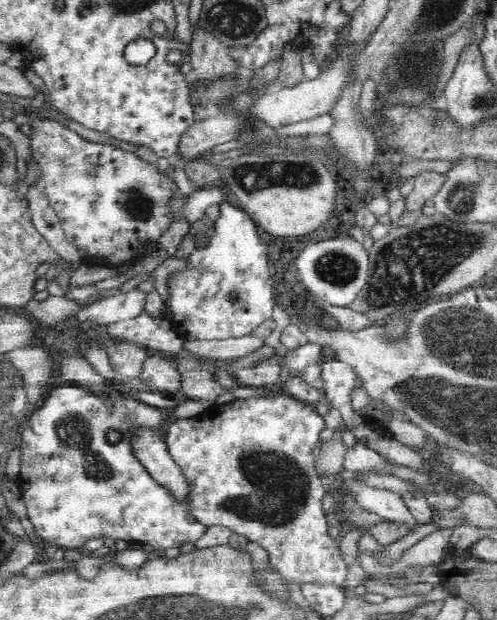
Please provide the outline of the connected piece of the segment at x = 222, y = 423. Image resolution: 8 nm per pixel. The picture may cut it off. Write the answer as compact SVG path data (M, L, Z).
M277 391L271 396L251 397L249 399L237 398L232 402L216 404L214 403L209 409L203 413L187 419L175 418L169 425L166 440L171 458L177 463L181 469L183 476L191 486L192 495L189 501L189 508L192 516L197 522L203 525L222 525L228 527L232 532L248 537L250 541L256 541L269 553L269 563L276 568L291 583L303 587L303 585L336 585L341 587L346 582L349 575L349 565L343 560L341 550L339 548L339 540L332 539L329 536L329 526L335 518L326 518L323 511L323 498L325 497L325 487L321 483L321 478L317 476L315 470L315 457L312 455L313 449L320 446L321 431L325 429L325 419L317 412L314 405L307 401L297 400L284 391Z

